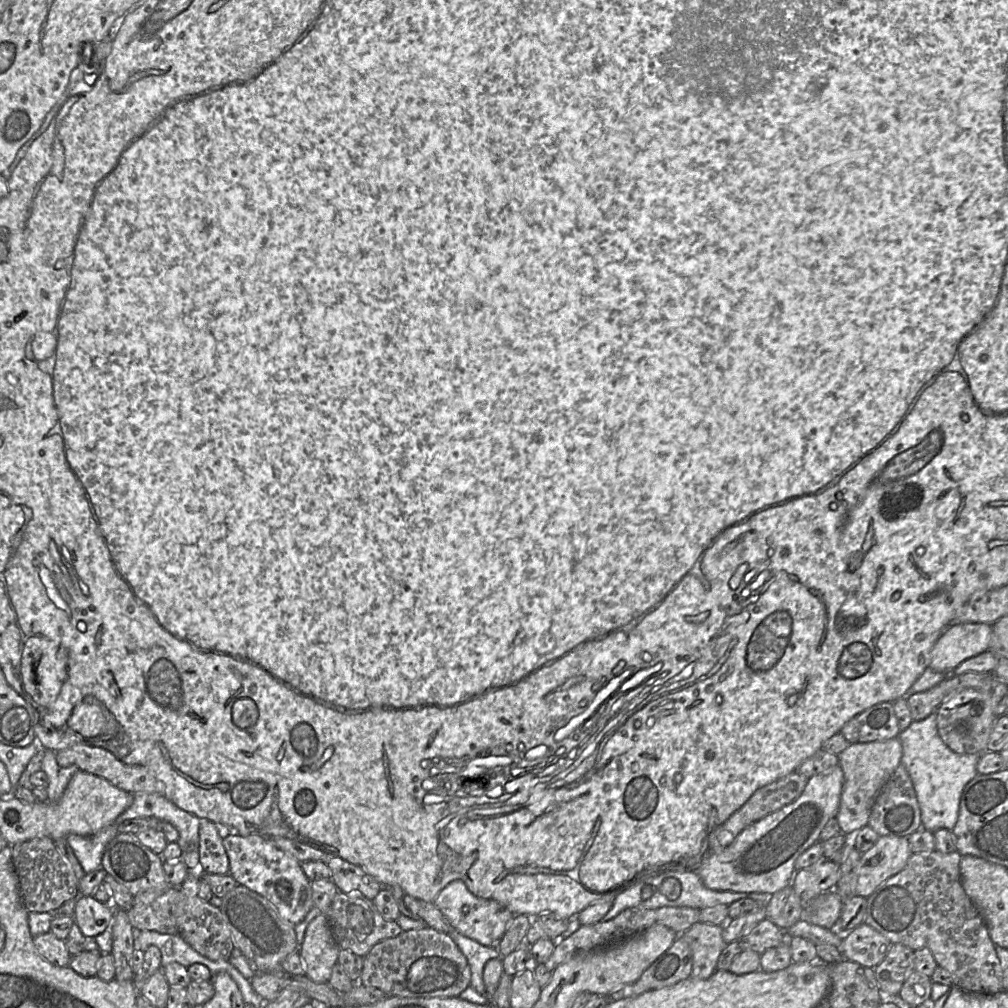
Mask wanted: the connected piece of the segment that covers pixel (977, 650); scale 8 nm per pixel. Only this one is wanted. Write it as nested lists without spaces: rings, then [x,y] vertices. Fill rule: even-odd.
[[[958,623],[949,625],[931,651],[929,668],[951,674],[966,659],[987,651],[990,647],[992,625],[987,623]]]

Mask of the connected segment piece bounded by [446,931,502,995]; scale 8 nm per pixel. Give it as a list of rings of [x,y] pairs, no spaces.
[[[452,931],[448,934],[456,943],[460,951],[466,957],[471,969],[471,983],[478,993],[485,994],[483,982],[483,970],[486,963],[491,959],[502,958],[496,947],[488,947],[479,942],[460,934],[458,931]]]

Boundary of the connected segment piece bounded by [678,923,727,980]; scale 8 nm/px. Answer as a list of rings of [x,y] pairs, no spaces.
[[[695,923],[679,934],[689,944],[693,955],[691,978],[707,979],[717,969],[717,962],[726,943],[722,932],[724,925]]]

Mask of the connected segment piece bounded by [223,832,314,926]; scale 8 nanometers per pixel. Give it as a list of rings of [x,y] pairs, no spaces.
[[[224,833],[223,846],[229,858],[229,874],[238,884],[262,895],[275,908],[278,915],[295,926],[304,920],[314,907],[311,881],[290,854],[279,849],[272,838],[261,835]]]

